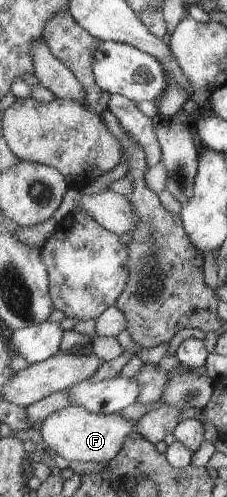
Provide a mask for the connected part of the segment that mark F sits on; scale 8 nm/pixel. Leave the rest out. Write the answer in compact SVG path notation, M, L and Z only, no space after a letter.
M70 406L49 415L41 425L42 440L67 461L96 462L108 464L124 449L125 439L134 432L136 423L119 414L97 414L80 406Z

